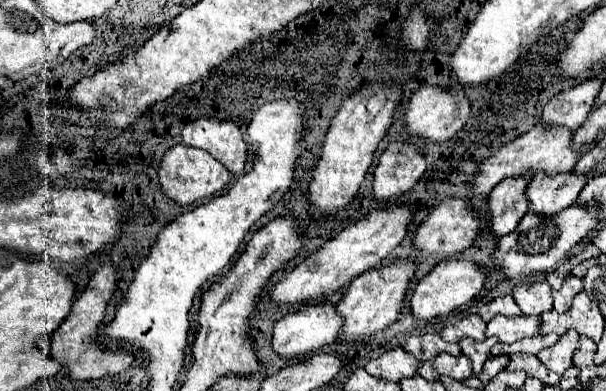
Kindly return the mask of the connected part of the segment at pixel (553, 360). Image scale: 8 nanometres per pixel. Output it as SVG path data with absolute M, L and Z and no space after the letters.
M567 330L557 344L553 344L551 348L547 350L541 350L537 354L537 358L553 372L557 374L563 374L567 368L573 366L573 360L571 360L571 354L573 350L579 346L579 334L575 330Z

